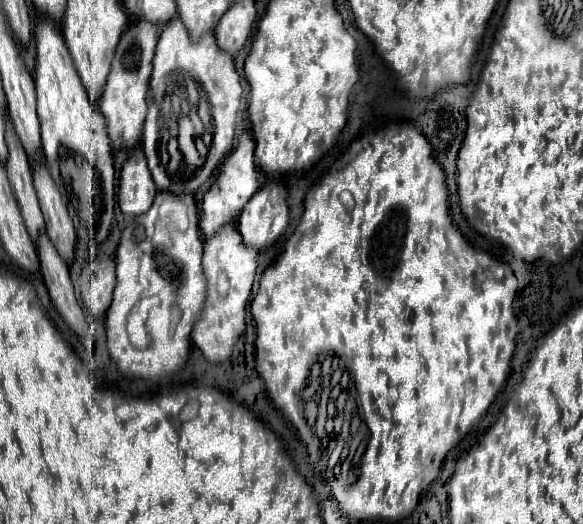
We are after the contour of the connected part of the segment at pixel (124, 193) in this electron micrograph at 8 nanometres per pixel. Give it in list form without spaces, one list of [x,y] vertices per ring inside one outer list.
[[[141,147],[129,155],[119,179],[119,207],[127,217],[137,217],[149,211],[155,199],[155,183],[151,179],[147,159]]]

